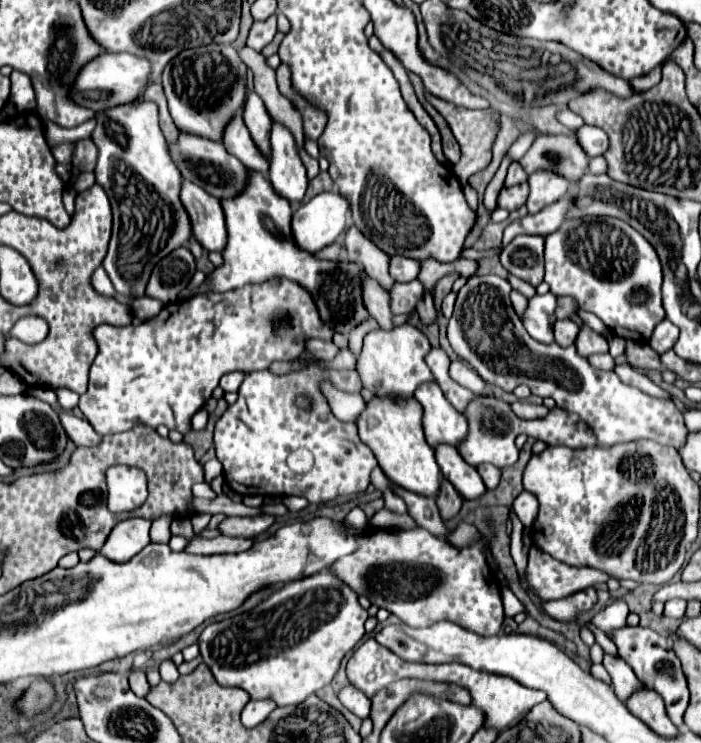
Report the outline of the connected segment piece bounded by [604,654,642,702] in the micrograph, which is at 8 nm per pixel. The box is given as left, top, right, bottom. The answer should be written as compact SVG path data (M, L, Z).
M604 654L604 668L608 670L608 674L612 676L612 686L616 696L624 702L632 692L636 692L642 684L640 680L634 676L634 670L620 658L620 656L612 656L612 654Z

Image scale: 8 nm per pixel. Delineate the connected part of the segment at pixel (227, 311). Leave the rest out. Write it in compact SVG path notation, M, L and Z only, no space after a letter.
M272 278L272 280L266 280L262 284L252 284L244 286L238 290L230 290L230 292L224 292L224 294L202 294L202 296L194 296L194 298L188 298L188 300L178 300L178 302L172 302L168 306L162 308L162 312L158 316L154 316L152 320L148 322L142 322L138 326L124 326L124 328L118 328L118 326L108 326L108 324L102 324L94 330L94 338L98 342L98 356L90 368L90 386L88 386L88 392L84 396L80 396L80 410L84 414L84 418L94 426L94 430L98 434L116 434L116 432L124 432L124 430L130 430L134 428L134 424L146 424L146 426L168 426L170 430L178 430L182 434L186 434L190 430L190 420L194 416L194 412L198 412L204 402L210 398L212 390L218 386L218 380L226 374L226 372L234 372L234 370L240 370L240 372L254 372L254 370L266 370L274 360L292 360L296 356L300 356L304 352L304 342L306 338L322 338L322 340L332 340L332 328L326 326L316 310L316 304L310 296L310 292L300 286L298 282L292 282L288 278Z

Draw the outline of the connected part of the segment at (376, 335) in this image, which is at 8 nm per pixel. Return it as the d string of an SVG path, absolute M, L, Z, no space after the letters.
M404 324L392 330L378 328L364 336L356 372L362 380L362 386L378 396L384 396L384 392L388 392L390 396L412 396L422 382L432 382L432 372L424 362L428 350L428 338L412 324Z

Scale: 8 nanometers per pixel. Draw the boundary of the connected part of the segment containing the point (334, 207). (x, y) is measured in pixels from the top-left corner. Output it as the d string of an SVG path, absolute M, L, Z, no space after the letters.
M322 192L318 196L314 196L310 202L302 204L296 210L296 214L292 214L290 228L292 228L294 242L304 252L318 252L318 250L322 250L324 246L336 242L338 236L346 230L346 226L348 226L348 220L346 220L348 212L350 212L350 206L346 204L346 200L338 192Z

